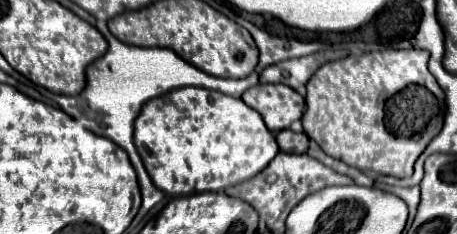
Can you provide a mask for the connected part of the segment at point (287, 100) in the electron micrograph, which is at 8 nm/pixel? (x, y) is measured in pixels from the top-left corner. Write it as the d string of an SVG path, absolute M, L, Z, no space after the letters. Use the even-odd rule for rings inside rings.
M256 85L242 95L242 101L256 109L272 133L288 129L304 113L304 97L288 85Z

